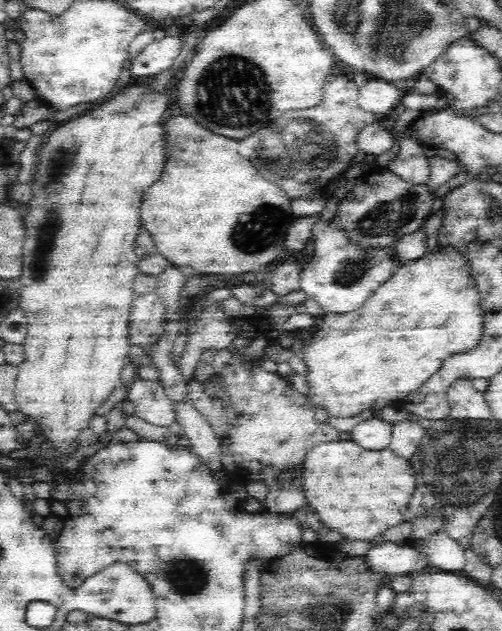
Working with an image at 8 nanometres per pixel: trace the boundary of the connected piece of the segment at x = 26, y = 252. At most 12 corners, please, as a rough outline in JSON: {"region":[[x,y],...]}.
{"region":[[123,87],[37,147],[17,411],[57,453],[133,349],[169,95]]}

